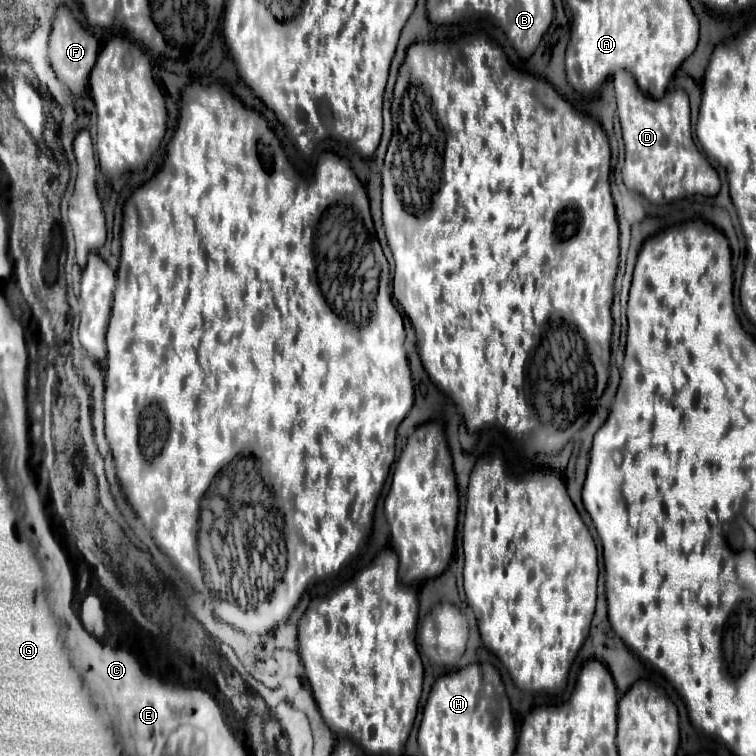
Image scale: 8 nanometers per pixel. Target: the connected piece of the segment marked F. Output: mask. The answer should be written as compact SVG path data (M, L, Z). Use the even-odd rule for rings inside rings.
M60 4L60 8L56 8L48 48L50 48L50 64L56 72L56 76L66 84L66 88L72 94L86 92L88 76L90 76L90 70L96 64L96 56L98 56L98 40L74 18L74 14L68 10L66 4Z

